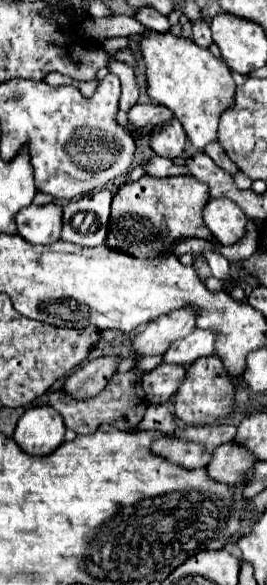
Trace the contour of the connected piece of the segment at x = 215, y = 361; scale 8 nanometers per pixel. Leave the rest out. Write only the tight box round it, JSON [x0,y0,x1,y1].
[174,354,234,426]

